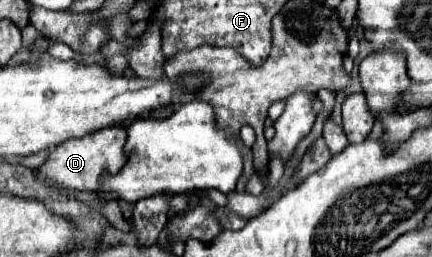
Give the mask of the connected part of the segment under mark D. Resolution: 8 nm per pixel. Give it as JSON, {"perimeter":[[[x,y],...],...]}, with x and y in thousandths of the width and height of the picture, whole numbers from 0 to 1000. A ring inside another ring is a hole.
{"perimeter":[[[243,494],[197,533],[146,549],[123,588],[113,588],[113,611],[90,650],[86,696],[104,720],[123,712],[132,728],[169,735],[169,743],[225,743],[229,689],[243,665],[266,681],[289,642],[289,595],[285,595],[289,541],[294,541],[294,518],[285,494]]]}

